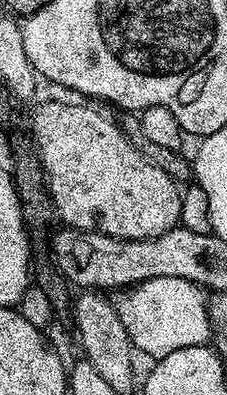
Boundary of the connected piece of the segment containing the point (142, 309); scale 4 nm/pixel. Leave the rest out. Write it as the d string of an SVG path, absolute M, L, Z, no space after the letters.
M160 277L135 283L116 299L118 316L124 321L135 352L143 351L157 361L176 349L201 347L211 342L210 322L206 308L207 292L192 281L180 277Z

